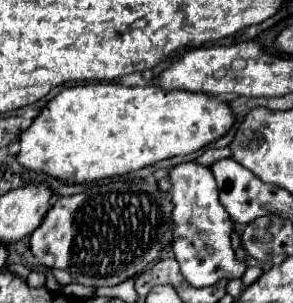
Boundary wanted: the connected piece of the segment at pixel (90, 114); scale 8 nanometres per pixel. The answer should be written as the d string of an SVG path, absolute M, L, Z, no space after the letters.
M87 83L87 85L75 85L75 87L67 87L63 89L55 99L51 99L45 109L41 111L41 115L33 121L33 125L29 129L25 129L21 133L21 151L17 155L17 161L21 165L25 165L27 169L33 169L37 173L49 173L65 183L91 183L91 181L99 181L105 177L115 177L115 175L125 175L131 171L137 171L145 165L153 165L157 161L175 157L175 155L187 155L187 153L195 153L201 147L217 141L219 137L223 137L235 123L235 115L229 107L227 101L221 101L217 97L209 97L205 93L195 93L195 91L183 91L183 89L173 89L173 91L165 91L161 87L125 87L119 83Z

